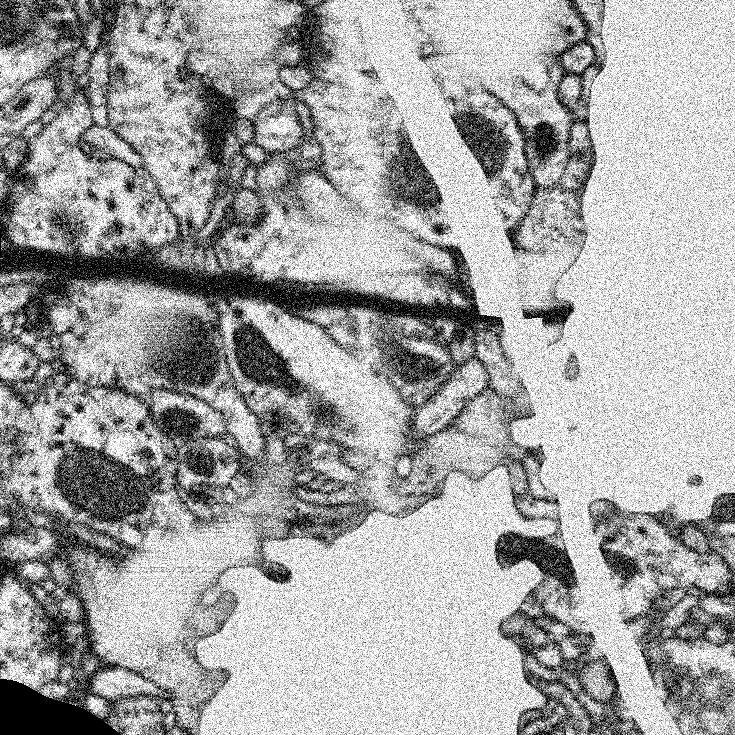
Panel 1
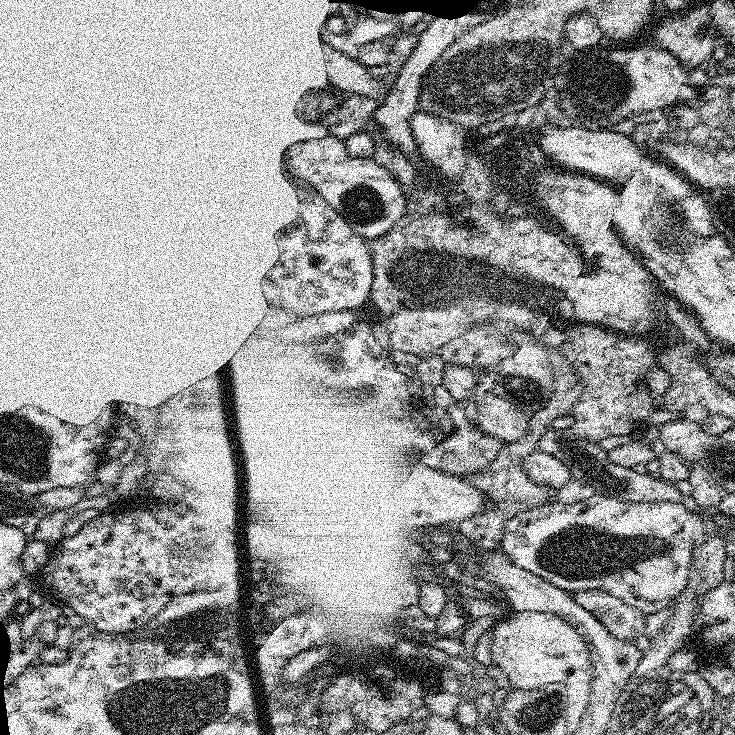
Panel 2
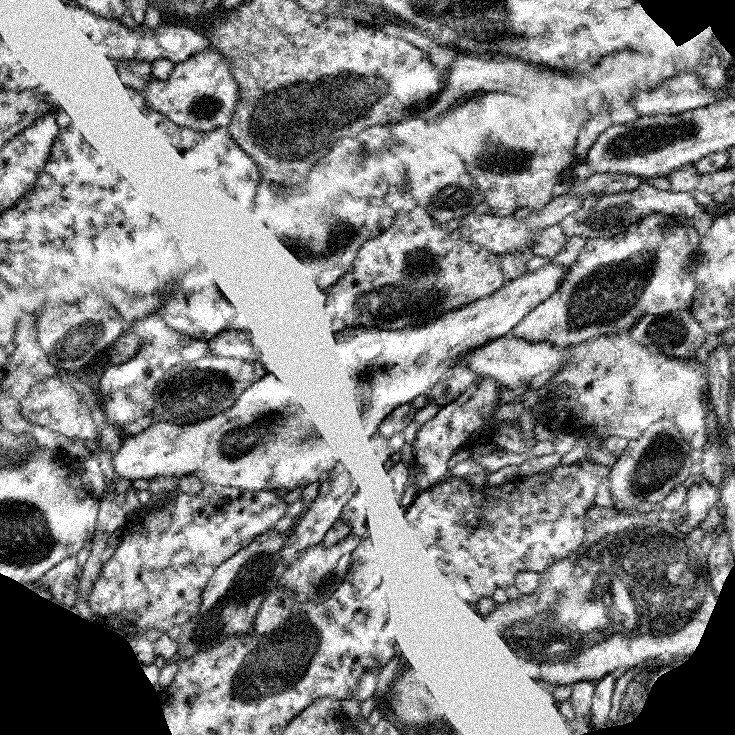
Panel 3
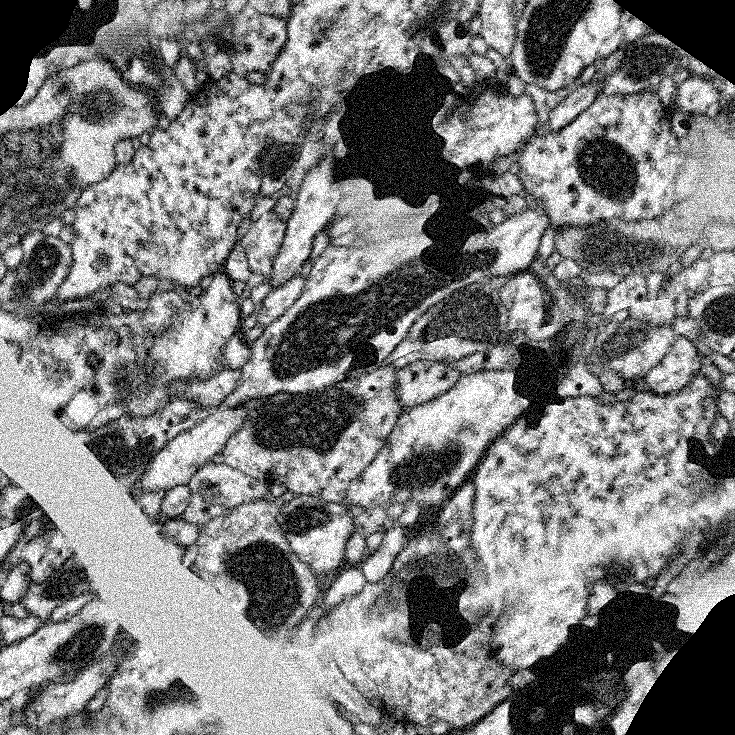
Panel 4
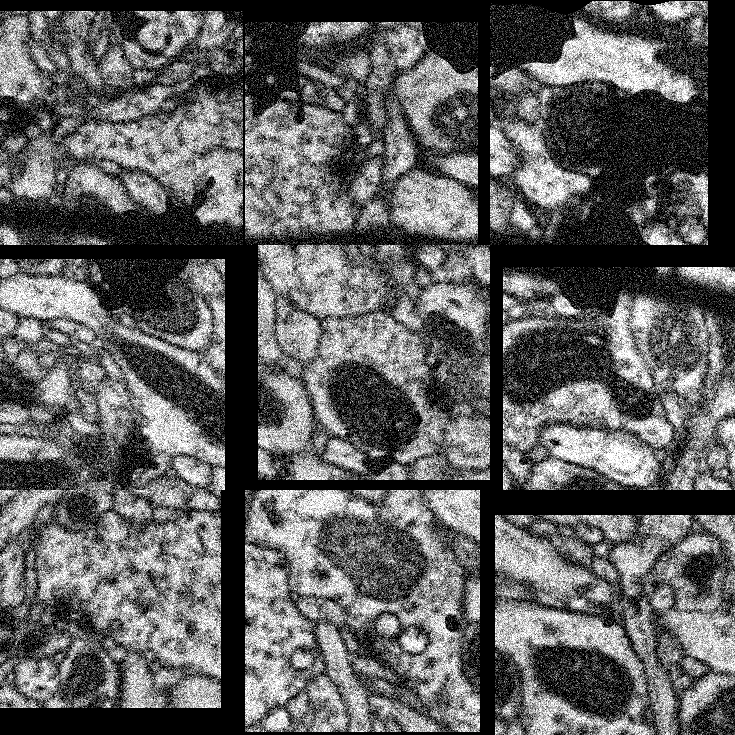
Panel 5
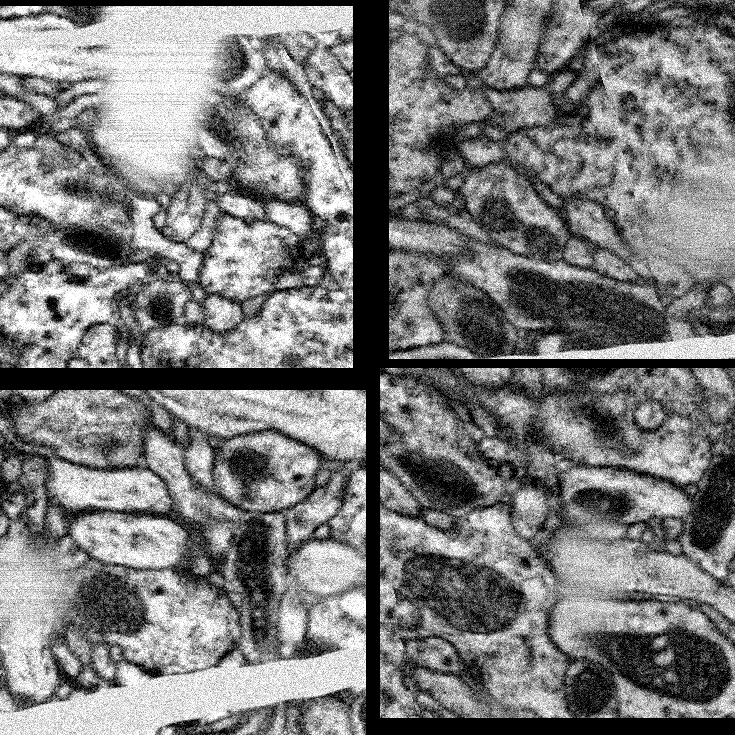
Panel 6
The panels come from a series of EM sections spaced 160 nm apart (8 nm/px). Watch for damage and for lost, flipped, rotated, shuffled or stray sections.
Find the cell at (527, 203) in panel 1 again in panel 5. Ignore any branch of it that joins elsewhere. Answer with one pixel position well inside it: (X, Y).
(264, 199)

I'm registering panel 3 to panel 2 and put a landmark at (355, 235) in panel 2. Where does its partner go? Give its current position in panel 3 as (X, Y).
(218, 133)

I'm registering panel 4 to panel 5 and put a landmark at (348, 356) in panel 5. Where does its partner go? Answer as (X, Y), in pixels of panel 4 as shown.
(352, 422)

